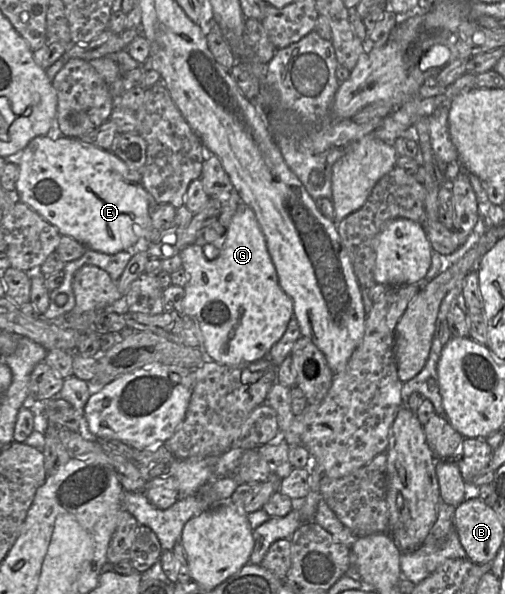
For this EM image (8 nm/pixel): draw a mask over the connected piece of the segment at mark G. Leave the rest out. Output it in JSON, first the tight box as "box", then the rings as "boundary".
{"box":[180,202,293,366],"boundary":[[[241,202],[224,234],[217,234],[211,227],[207,227],[193,244],[180,252],[180,256],[187,273],[183,313],[197,324],[202,333],[202,345],[208,355],[215,362],[230,366],[248,364],[266,357],[287,329],[293,316],[293,301],[279,284],[274,262],[254,210]]]}

